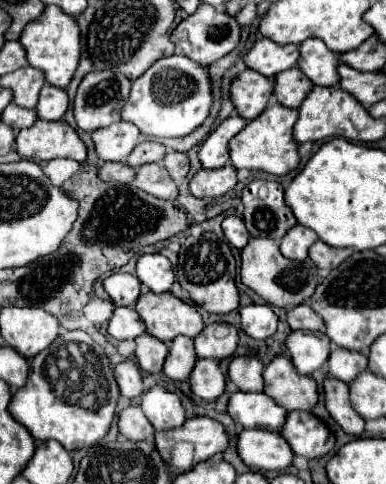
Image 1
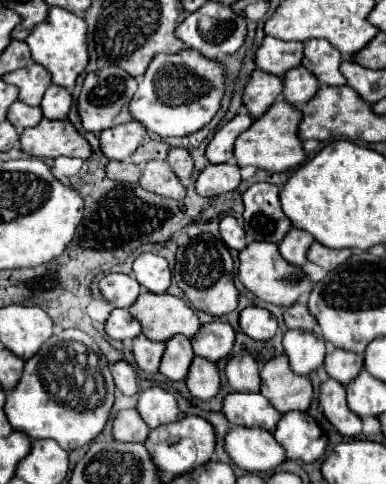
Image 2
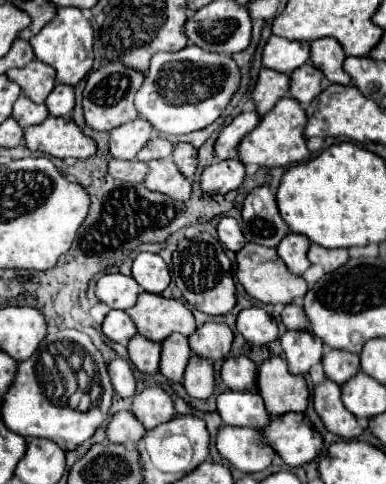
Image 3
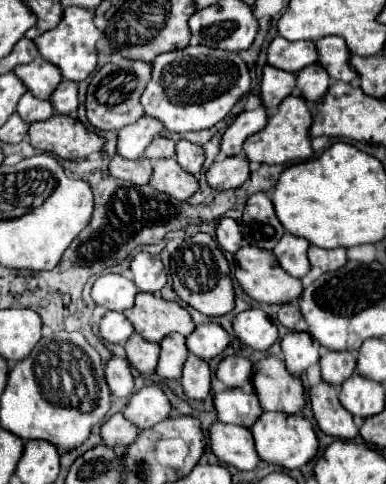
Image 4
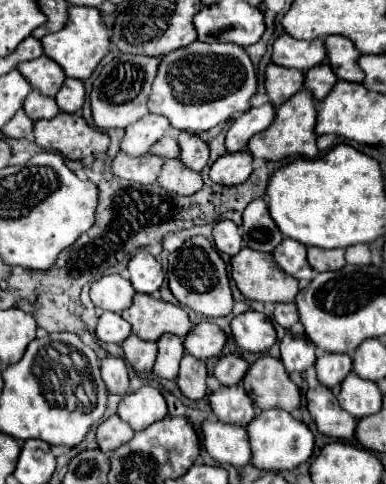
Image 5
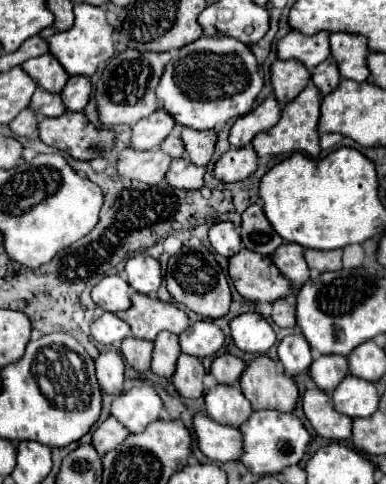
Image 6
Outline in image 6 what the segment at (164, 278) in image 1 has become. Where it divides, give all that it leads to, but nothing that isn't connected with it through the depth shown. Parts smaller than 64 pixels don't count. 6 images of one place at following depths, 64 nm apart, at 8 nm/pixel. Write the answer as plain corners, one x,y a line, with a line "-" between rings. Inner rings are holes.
138,252
126,262
126,280
136,292
142,292
142,294
156,292
162,282
158,260
148,256
146,252

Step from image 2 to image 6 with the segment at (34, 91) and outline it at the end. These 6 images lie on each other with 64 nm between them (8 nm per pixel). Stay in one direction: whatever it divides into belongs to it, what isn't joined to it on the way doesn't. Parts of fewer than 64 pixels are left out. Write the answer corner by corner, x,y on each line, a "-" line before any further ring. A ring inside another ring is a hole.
48,54
26,60
22,64
22,70
30,78
34,78
34,82
42,86
46,92
60,92
60,88
64,88
64,84
70,78
64,72
64,68
60,68
60,64
56,64
56,60
52,60
52,56

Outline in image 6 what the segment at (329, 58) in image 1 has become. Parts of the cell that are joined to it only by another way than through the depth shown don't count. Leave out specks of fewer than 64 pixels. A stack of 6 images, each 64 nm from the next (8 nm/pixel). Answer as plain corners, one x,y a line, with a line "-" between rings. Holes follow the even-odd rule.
348,32
330,34
330,50
342,78
366,82
368,68
364,68
364,56
368,54
368,48
360,36
352,36

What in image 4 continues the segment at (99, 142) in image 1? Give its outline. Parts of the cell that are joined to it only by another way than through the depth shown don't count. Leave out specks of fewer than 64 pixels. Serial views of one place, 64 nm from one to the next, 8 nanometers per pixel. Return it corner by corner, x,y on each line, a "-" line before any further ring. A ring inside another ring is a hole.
142,116
134,124
124,126
118,130
118,144
116,144
116,154
124,158
140,158
144,148
154,140
154,136
162,134
164,128
160,128
158,120
152,120
150,116

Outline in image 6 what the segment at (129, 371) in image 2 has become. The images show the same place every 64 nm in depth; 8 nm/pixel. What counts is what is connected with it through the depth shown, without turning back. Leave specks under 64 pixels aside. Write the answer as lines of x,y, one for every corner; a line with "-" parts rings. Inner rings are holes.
106,352
96,358
96,376
106,394
122,394
124,360
118,352

